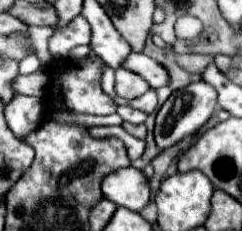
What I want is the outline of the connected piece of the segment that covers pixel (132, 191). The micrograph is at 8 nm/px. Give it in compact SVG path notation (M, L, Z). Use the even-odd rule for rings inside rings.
M124 167L102 181L102 193L108 201L128 207L132 211L142 211L150 199L150 185L144 173L136 167Z

